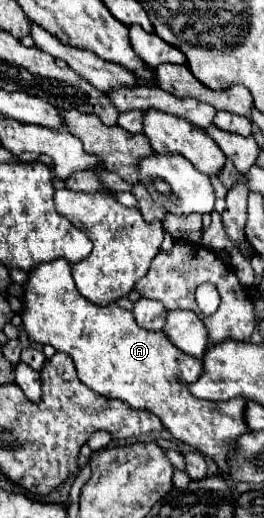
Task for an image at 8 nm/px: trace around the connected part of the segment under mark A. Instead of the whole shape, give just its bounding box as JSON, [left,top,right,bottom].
[21,259,247,473]

